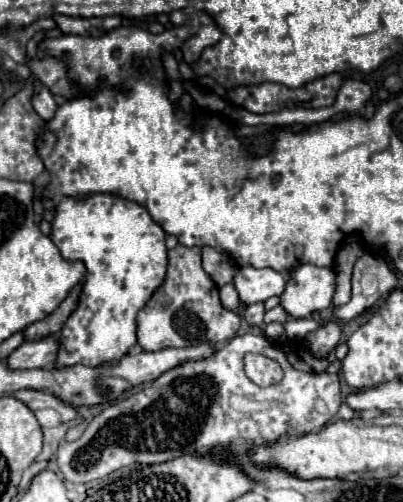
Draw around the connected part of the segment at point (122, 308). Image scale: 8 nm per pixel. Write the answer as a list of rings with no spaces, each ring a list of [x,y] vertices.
[[[88,195],[84,201],[64,199],[56,207],[50,239],[56,243],[66,261],[82,261],[86,265],[86,279],[78,297],[78,305],[60,331],[56,369],[64,369],[70,365],[86,365],[86,367],[112,365],[116,361],[110,357],[124,357],[138,343],[136,315],[152,297],[152,293],[162,285],[166,275],[164,237],[166,233],[158,223],[152,221],[152,217],[144,207],[114,195]]]

